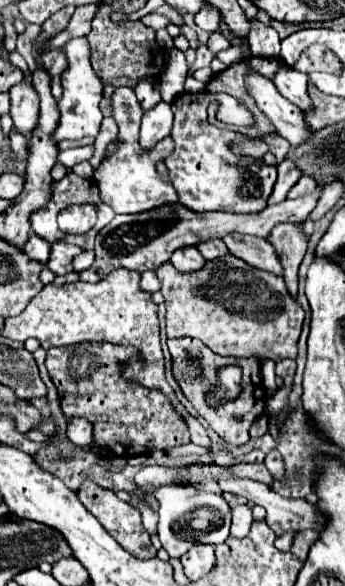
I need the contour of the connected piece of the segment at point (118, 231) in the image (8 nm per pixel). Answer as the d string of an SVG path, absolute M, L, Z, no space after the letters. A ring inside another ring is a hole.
M317 193L299 197L299 199L285 199L281 205L269 205L259 213L249 213L249 215L233 215L225 211L209 211L209 213L195 213L181 205L179 201L175 203L165 203L155 209L149 209L145 213L133 213L133 215L115 215L115 219L105 225L97 237L95 237L95 261L89 269L77 273L79 281L89 281L97 283L103 277L107 277L113 269L125 267L137 273L143 271L153 271L157 265L169 261L171 253L179 247L185 245L197 245L197 241L205 241L209 237L225 237L227 233L243 233L243 235L257 235L257 237L267 237L271 229L279 223L291 221L299 223L303 221L315 207L319 197Z

